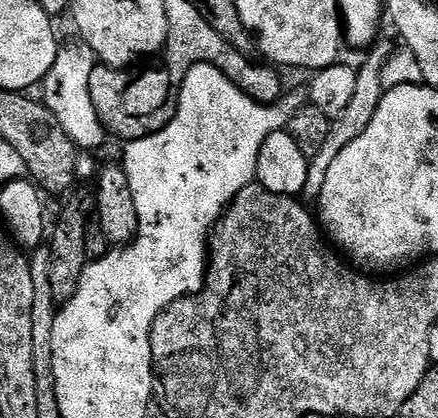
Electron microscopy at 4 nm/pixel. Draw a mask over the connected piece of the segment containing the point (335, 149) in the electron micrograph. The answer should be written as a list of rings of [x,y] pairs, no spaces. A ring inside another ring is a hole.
[[[380,40],[376,42],[365,55],[367,56],[363,65],[359,65],[356,73],[357,84],[356,90],[353,91],[352,102],[348,107],[345,107],[345,111],[342,115],[334,118],[331,123],[328,138],[325,139],[324,146],[314,157],[308,160],[307,173],[305,187],[303,188],[301,197],[304,202],[313,203],[316,202],[319,197],[322,188],[325,185],[326,176],[329,175],[329,169],[333,165],[338,155],[341,155],[341,151],[353,143],[357,136],[361,135],[365,131],[366,127],[369,127],[370,120],[373,119],[373,115],[377,113],[377,107],[380,106],[380,101],[384,95],[383,88],[383,71],[384,65],[394,53],[394,46],[389,45],[387,42]]]

